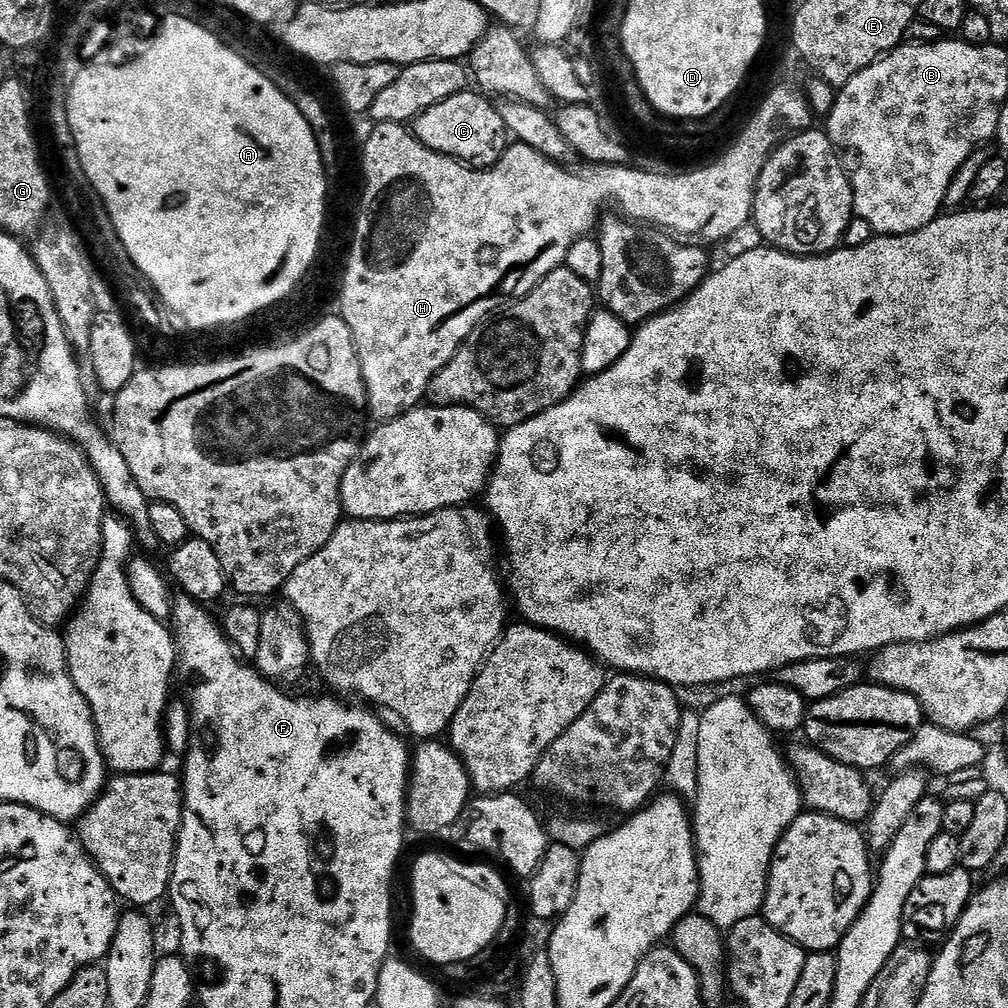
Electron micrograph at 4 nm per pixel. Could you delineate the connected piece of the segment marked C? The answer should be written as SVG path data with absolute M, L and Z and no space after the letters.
M461 94L446 104L424 112L414 122L414 134L427 148L443 156L452 156L476 166L495 166L500 163L509 147L510 133L504 126L501 109L496 109L490 101L483 100L488 99L483 95L472 95Z

